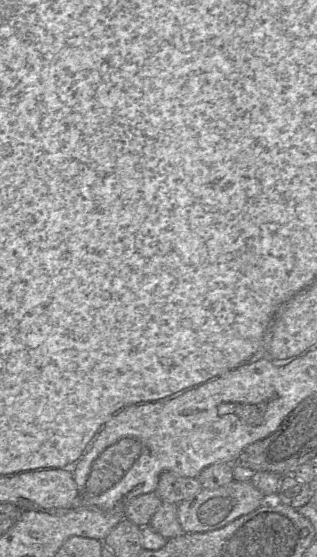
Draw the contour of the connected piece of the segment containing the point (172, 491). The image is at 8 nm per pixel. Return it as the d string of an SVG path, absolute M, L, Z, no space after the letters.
M163 472L155 493L162 502L178 504L192 498L203 486L197 478L179 476L173 472Z

